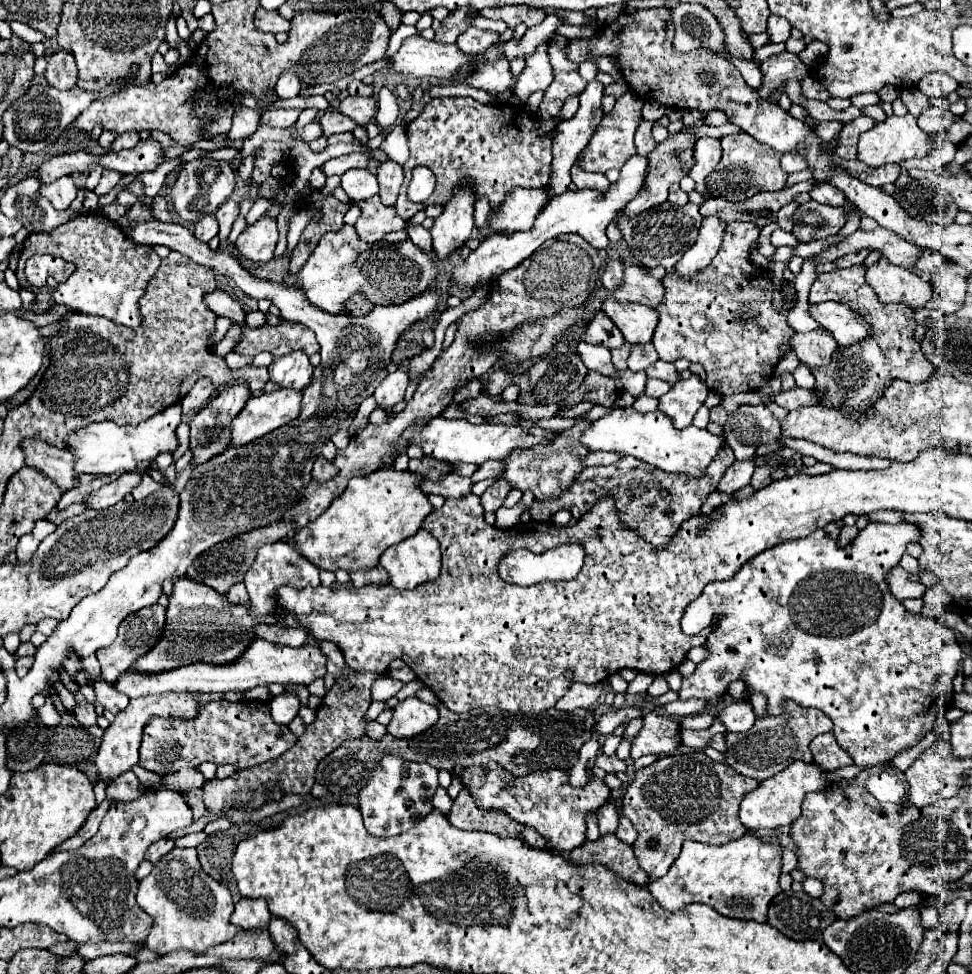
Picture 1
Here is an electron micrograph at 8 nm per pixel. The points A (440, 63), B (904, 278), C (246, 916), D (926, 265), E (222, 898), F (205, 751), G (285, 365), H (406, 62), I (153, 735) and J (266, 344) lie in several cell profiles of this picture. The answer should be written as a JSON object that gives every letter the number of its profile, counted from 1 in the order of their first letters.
{"A":1,"B":2,"C":3,"D":4,"E":5,"F":6,"G":7,"H":1,"I":6,"J":8}

